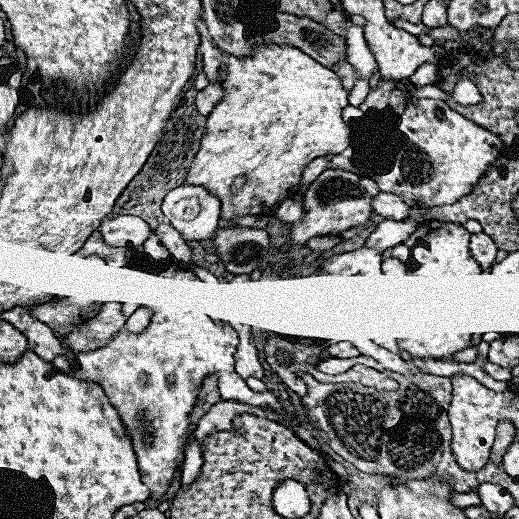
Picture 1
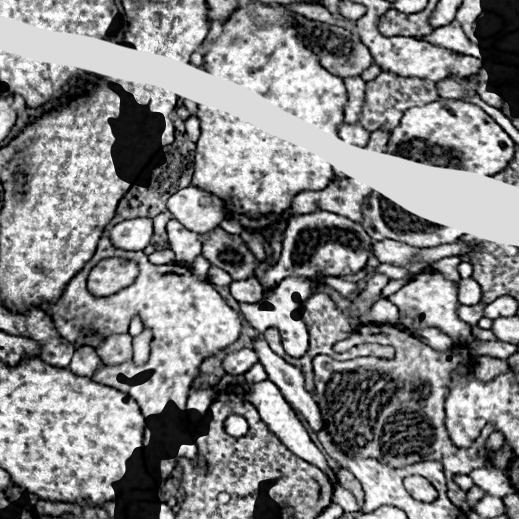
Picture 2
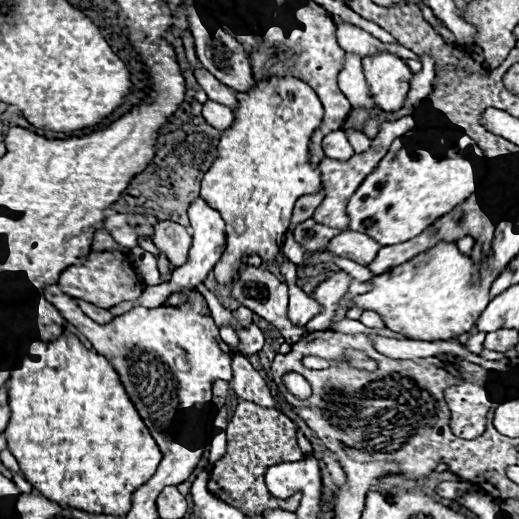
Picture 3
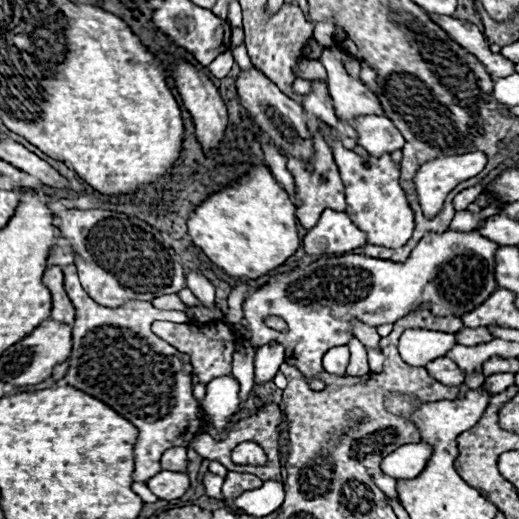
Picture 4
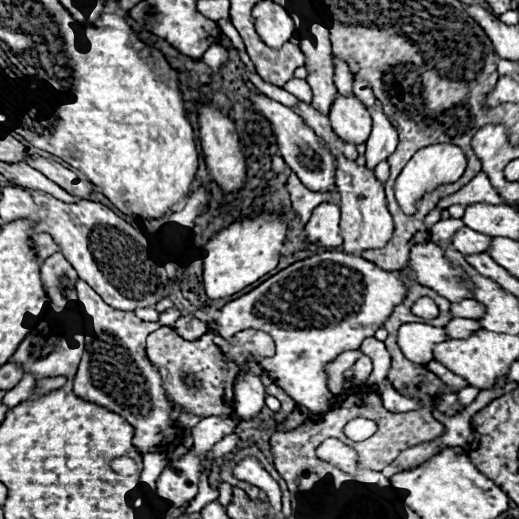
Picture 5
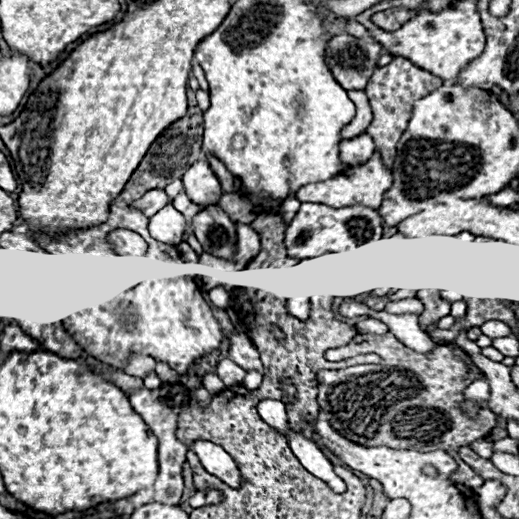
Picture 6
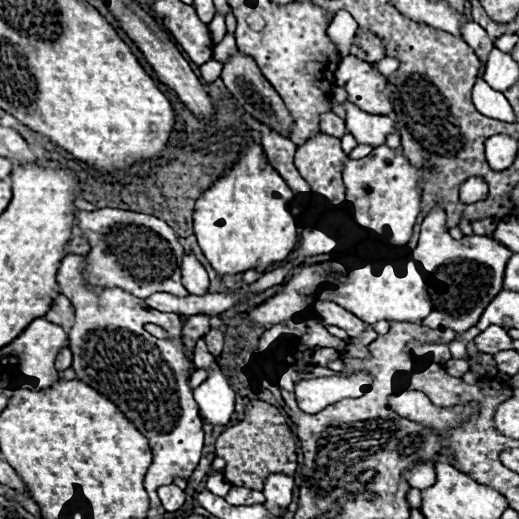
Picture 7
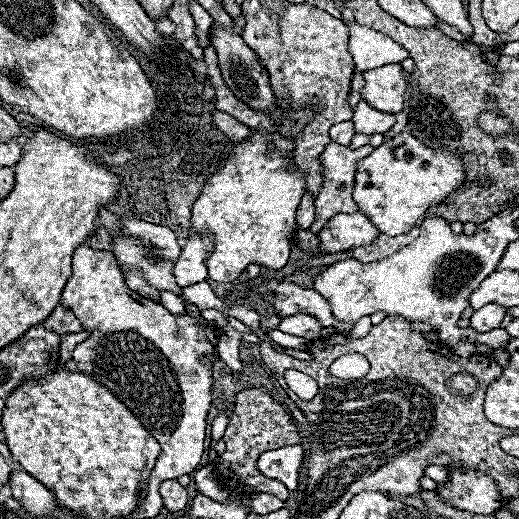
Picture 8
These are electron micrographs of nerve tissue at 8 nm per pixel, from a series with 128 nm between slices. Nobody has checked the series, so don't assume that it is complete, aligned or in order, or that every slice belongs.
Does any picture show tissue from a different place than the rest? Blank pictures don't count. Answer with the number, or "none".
none

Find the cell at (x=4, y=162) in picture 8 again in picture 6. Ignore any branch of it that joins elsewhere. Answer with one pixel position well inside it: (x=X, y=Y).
(x=5, y=87)

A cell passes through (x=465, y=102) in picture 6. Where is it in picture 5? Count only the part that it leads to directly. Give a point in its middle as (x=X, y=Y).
(x=365, y=223)

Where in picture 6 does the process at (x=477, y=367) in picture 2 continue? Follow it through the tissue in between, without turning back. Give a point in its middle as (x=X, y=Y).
(x=477, y=392)

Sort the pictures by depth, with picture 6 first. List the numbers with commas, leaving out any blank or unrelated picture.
6, 2, 1, 3, 8, 7, 4, 5

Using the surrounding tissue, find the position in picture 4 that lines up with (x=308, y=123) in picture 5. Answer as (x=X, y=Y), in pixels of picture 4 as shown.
(x=302, y=112)

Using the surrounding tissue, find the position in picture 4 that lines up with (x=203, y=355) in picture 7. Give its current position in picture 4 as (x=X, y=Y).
(x=214, y=350)

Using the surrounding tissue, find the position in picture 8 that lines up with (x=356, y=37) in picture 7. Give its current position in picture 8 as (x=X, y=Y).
(x=365, y=44)

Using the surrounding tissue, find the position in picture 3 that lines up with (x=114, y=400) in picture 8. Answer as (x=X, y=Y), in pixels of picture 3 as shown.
(x=119, y=401)

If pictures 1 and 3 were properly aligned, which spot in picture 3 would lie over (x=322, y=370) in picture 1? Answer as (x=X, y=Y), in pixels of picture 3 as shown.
(x=309, y=345)

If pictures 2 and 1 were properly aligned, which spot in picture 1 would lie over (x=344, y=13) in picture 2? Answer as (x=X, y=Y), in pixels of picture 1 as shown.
(x=350, y=17)

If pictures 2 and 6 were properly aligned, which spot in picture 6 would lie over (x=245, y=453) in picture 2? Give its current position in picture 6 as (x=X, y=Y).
(x=256, y=457)

